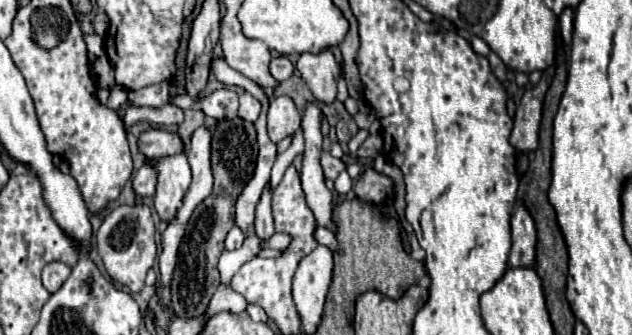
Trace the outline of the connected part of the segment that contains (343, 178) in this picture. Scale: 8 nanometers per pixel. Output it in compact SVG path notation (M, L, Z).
M344 170L344 172L340 172L340 176L336 178L334 186L336 186L338 194L348 194L348 192L350 192L350 188L352 188L352 178L350 178L346 170Z

